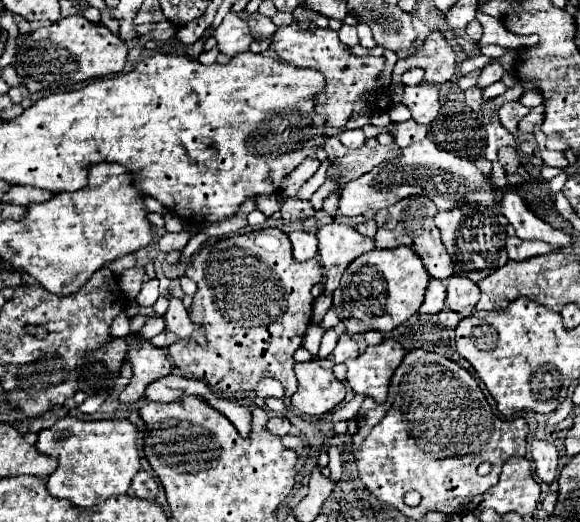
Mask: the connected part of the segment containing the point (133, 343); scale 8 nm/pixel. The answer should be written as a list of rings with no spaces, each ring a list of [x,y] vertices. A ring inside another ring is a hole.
[[[131,333],[125,337],[127,341],[127,363],[131,365],[133,377],[129,385],[121,393],[123,403],[133,403],[143,397],[143,391],[149,383],[157,381],[171,373],[171,361],[167,359],[167,351],[151,345],[151,341]]]

